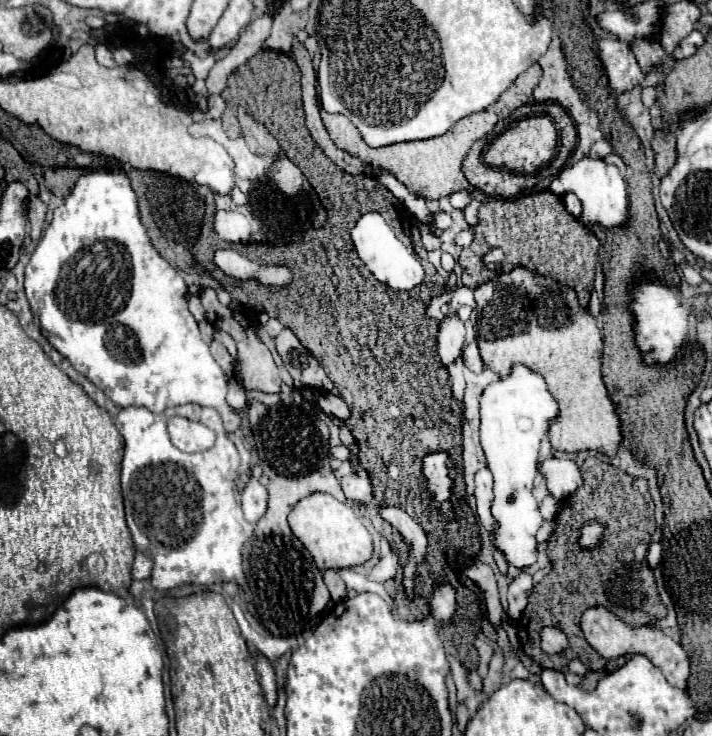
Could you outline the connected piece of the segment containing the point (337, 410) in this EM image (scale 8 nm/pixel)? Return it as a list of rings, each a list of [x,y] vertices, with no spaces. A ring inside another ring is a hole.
[[[326,392],[321,395],[318,405],[325,414],[333,414],[339,420],[347,420],[351,416],[351,408],[345,404],[345,400],[339,394]]]

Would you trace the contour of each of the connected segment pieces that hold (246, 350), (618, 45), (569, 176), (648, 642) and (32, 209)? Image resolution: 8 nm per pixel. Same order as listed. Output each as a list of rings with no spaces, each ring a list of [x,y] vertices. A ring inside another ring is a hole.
[[[203,288],[201,290],[201,302],[203,302],[203,308],[205,308],[205,314],[207,314],[207,320],[233,336],[233,340],[237,342],[237,372],[239,372],[239,382],[243,384],[243,388],[251,390],[261,390],[261,392],[273,392],[273,394],[279,394],[281,390],[281,376],[277,372],[277,366],[273,362],[273,356],[271,352],[267,350],[267,346],[257,338],[255,330],[251,328],[251,324],[247,322],[247,318],[239,312],[239,310],[233,310],[233,308],[227,308],[227,306],[221,306],[217,296],[215,296],[215,290],[213,288]]]
[[[615,38],[599,40],[599,56],[603,60],[609,86],[619,94],[631,90],[643,80],[643,72],[635,60],[635,54],[627,42]]]
[[[585,154],[579,162],[575,164],[567,164],[561,174],[551,182],[549,190],[557,196],[565,196],[565,194],[575,194],[581,204],[581,216],[577,218],[581,224],[585,226],[593,226],[593,224],[601,224],[603,228],[621,228],[629,222],[631,214],[629,214],[629,194],[627,194],[627,182],[621,176],[619,168],[613,164],[607,164],[603,158],[593,158],[589,154]]]
[[[603,606],[587,608],[587,612],[583,612],[581,630],[583,630],[583,636],[589,642],[589,646],[593,650],[597,650],[605,660],[611,660],[611,658],[617,658],[617,656],[625,656],[625,654],[645,654],[655,666],[659,666],[659,670],[665,674],[665,678],[667,678],[667,682],[671,686],[681,688],[681,690],[687,688],[689,658],[687,658],[685,650],[681,648],[681,644],[673,642],[661,630],[647,628],[647,626],[629,628],[627,624],[623,624],[623,620],[619,620],[611,610],[607,610]]]
[[[29,194],[27,216],[29,216],[29,222],[31,222],[31,238],[33,240],[41,238],[41,228],[43,228],[43,222],[45,222],[45,214],[47,214],[47,204],[37,194]]]

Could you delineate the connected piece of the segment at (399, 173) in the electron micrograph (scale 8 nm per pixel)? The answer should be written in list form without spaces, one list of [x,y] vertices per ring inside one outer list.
[[[533,64],[531,68],[527,68],[525,72],[521,72],[517,76],[517,80],[513,82],[513,86],[507,88],[507,92],[503,92],[499,96],[499,100],[495,104],[491,104],[491,108],[487,108],[487,112],[477,112],[475,116],[467,116],[463,120],[459,120],[459,124],[455,124],[449,132],[445,132],[443,136],[431,138],[431,140],[415,140],[415,142],[403,142],[403,144],[391,144],[391,146],[383,146],[383,148],[371,148],[363,142],[359,130],[353,126],[353,122],[349,118],[345,118],[343,114],[329,114],[324,109],[320,110],[321,118],[333,144],[345,152],[349,152],[351,156],[363,160],[365,164],[371,164],[375,168],[383,168],[391,174],[395,174],[411,192],[427,198],[427,200],[437,200],[443,196],[449,196],[453,192],[459,190],[467,190],[473,192],[475,188],[467,182],[467,178],[461,174],[461,162],[467,156],[469,148],[473,146],[475,140],[487,136],[493,126],[505,118],[507,114],[511,114],[513,110],[517,110],[523,104],[533,102],[533,88],[537,86],[541,78],[541,68],[537,64]]]

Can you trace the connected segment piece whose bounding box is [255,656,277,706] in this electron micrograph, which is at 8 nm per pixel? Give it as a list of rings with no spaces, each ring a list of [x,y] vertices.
[[[265,656],[257,658],[257,660],[255,660],[255,668],[257,668],[259,676],[261,676],[261,686],[263,686],[263,690],[265,690],[265,700],[267,700],[267,704],[269,704],[269,706],[275,706],[275,702],[277,702],[275,672],[273,672],[269,660],[267,660]]]

